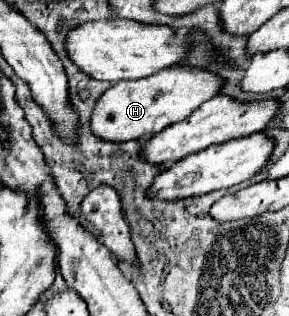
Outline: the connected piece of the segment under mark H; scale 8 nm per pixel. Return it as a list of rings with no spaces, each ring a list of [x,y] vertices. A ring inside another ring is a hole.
[[[174,66],[142,80],[122,80],[112,84],[92,112],[92,130],[110,142],[150,138],[166,126],[188,118],[200,104],[222,92],[224,78],[196,66]]]

